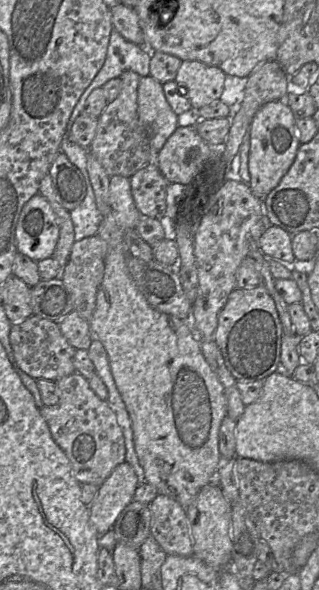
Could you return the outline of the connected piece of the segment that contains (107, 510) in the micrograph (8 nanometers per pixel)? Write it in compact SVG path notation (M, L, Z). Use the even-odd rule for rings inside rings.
M124 461L99 486L89 506L90 522L99 536L113 529L120 513L133 501L138 485L133 467Z

